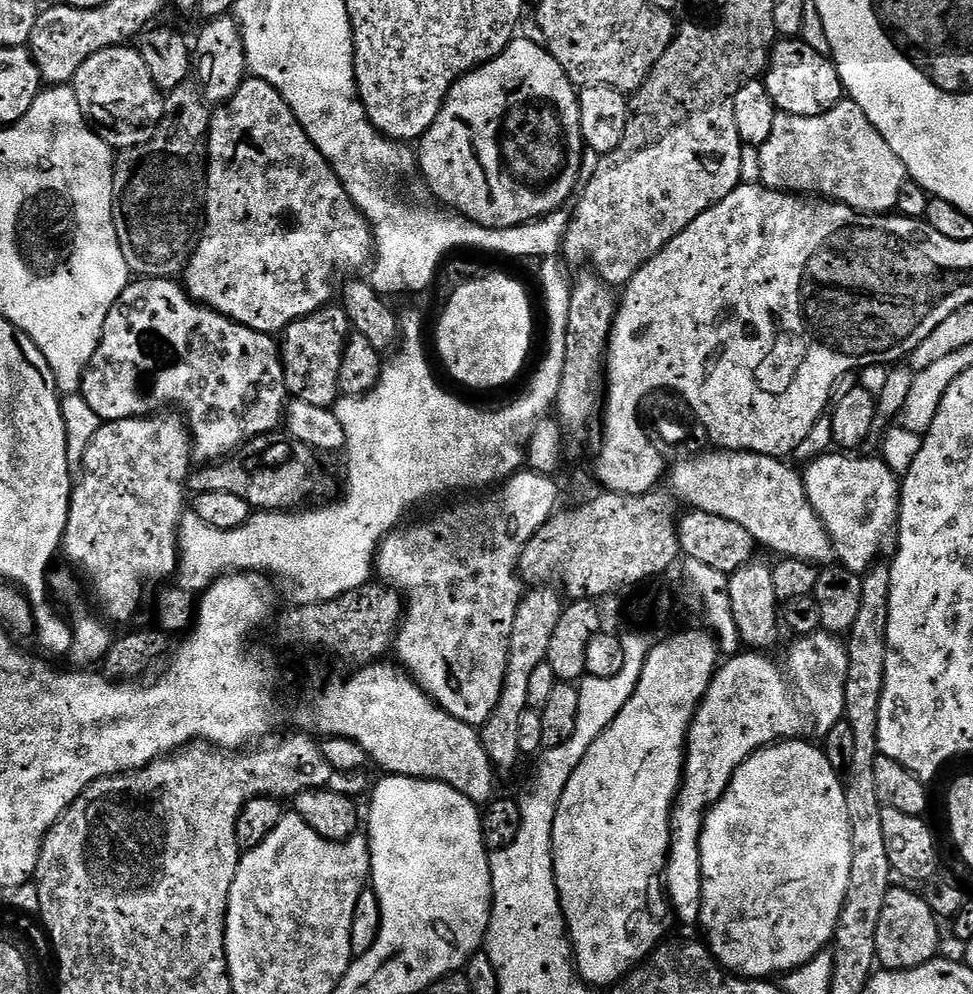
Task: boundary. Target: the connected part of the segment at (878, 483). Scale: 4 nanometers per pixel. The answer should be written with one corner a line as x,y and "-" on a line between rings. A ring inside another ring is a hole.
836,454
840,456
820,456
808,469
803,469
802,475
805,490
819,514
829,534
832,536
835,548
835,559
843,567
852,572
864,574
872,568
874,558
884,548
888,539
895,537
898,532
900,519
900,495
902,484
895,472
889,470
883,459
859,460
856,454

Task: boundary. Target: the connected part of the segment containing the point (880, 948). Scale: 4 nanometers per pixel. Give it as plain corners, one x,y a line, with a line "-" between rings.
892,886
886,894
877,928
876,959
881,969
910,970
937,959
941,921
930,910
919,891

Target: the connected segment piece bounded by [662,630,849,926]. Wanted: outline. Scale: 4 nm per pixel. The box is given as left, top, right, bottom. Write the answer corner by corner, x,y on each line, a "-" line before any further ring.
819,631
815,632
814,635
808,635
808,636
802,636
802,637
797,637
794,640
794,644
791,646
787,656
786,656
786,668
784,670
780,669
778,665
775,664
774,661
771,660
770,657
771,655
765,654
763,651
760,650
744,650
741,651
739,654
735,656
729,656
727,659
723,661
717,667
716,669
716,676
712,681
710,682
710,686
706,690
706,694
702,698
702,702
697,706
696,708
696,713
692,716
692,724
691,726
688,727
688,742
686,745
686,751
684,754
684,778
680,782
680,793
676,795
675,800
672,802
672,845
668,848
668,863
664,865
664,870
662,873
662,881
664,880
664,884
666,887
668,887
668,900
670,903
672,903
672,908
674,911
676,911
676,916
678,919
681,920
682,923
684,924
692,924
692,926
699,925
700,923
700,907
702,906
702,878
704,875
702,874
702,846
700,843
702,842
702,832
704,830
704,820
706,817
708,817
708,809
712,808
719,802
719,800
722,798
722,794
726,794
726,790
730,786
730,782
734,778
734,774
738,770
738,766
742,766
742,762
746,762
746,758
750,758
755,754
755,752
760,751
761,748
768,747
771,744
779,744
783,741
786,740
794,740
797,738
814,738
812,736
816,735
817,738
822,738
828,734
830,730
833,729
833,726
837,724
840,720
844,718
844,713
843,713
843,692
844,692
844,686
845,686
845,673
848,668
848,662
849,662
849,654
848,654
848,648
847,648
847,643
839,636
836,635
835,633
829,633
826,631

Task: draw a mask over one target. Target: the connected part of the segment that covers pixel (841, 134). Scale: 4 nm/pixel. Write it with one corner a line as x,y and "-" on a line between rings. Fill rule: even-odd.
845,98
821,116
785,116
777,114
774,118
774,131
766,142
759,145
760,176
759,183
775,192
811,194
816,198
835,200
856,212
869,214
888,214
900,203
903,186
909,183
908,168
894,150
878,134
878,130
866,118
866,114
850,98

